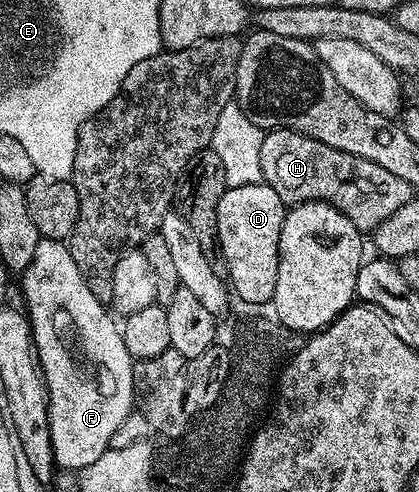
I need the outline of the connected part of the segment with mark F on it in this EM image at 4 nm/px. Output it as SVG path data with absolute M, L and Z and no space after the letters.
M40 238L37 245L37 253L33 253L33 261L29 261L29 269L21 272L23 279L23 295L27 298L26 314L31 320L31 333L35 336L35 353L39 356L39 370L43 373L43 381L47 389L48 425L51 428L52 453L55 455L55 467L64 471L80 472L83 467L93 464L110 447L110 439L117 432L121 423L128 414L133 411L135 402L135 386L133 385L133 369L135 363L132 360L129 349L125 349L123 333L118 322L114 323L112 312L99 300L93 297L89 285L85 285L85 277L77 270L77 264L71 256L71 248L62 239Z

